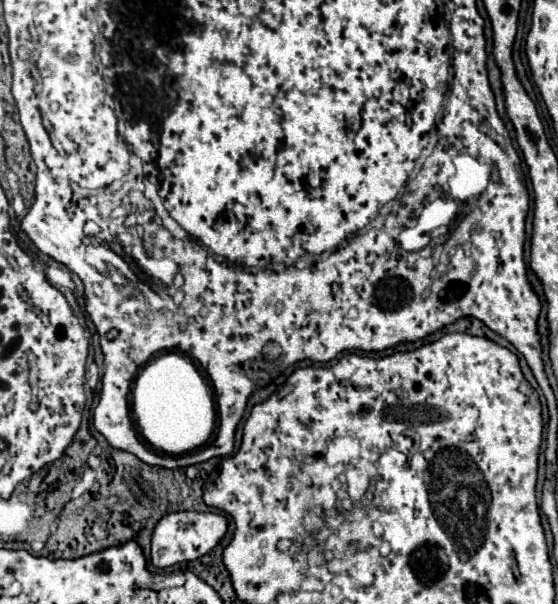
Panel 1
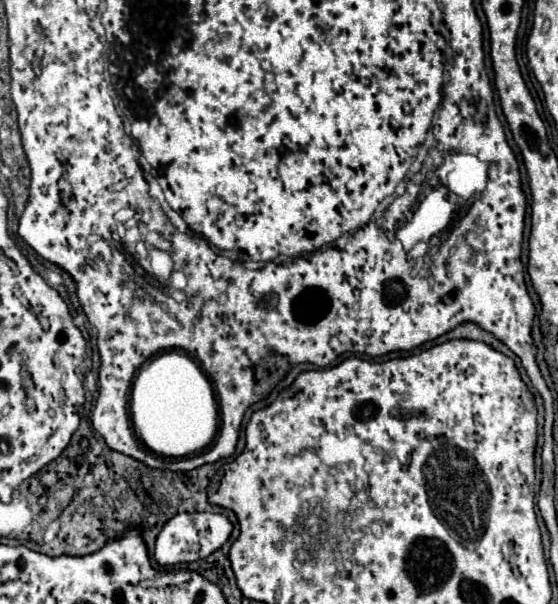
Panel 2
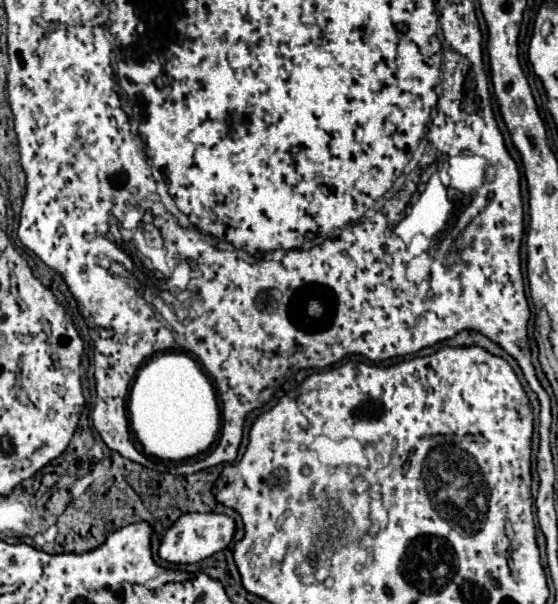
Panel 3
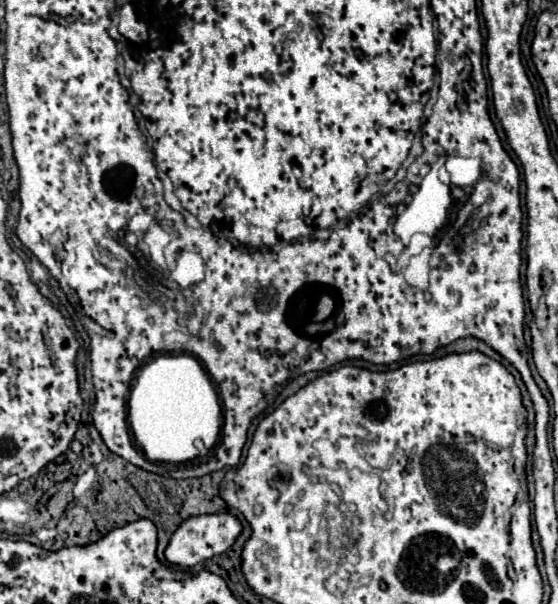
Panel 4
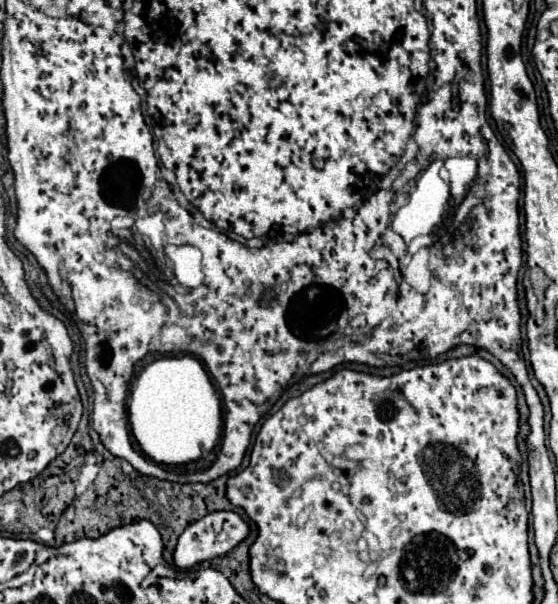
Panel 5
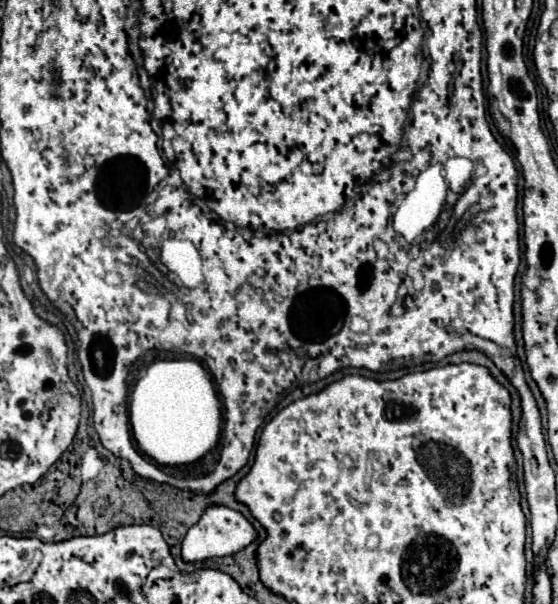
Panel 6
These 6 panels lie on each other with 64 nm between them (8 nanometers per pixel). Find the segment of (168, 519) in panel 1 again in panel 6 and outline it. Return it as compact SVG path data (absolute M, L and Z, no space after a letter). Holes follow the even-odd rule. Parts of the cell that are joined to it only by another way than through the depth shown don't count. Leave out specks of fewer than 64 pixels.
M210 506L184 536L182 540L182 560L184 562L200 562L214 556L228 556L236 550L242 550L256 538L256 530L252 524L236 510L230 510L226 506Z

